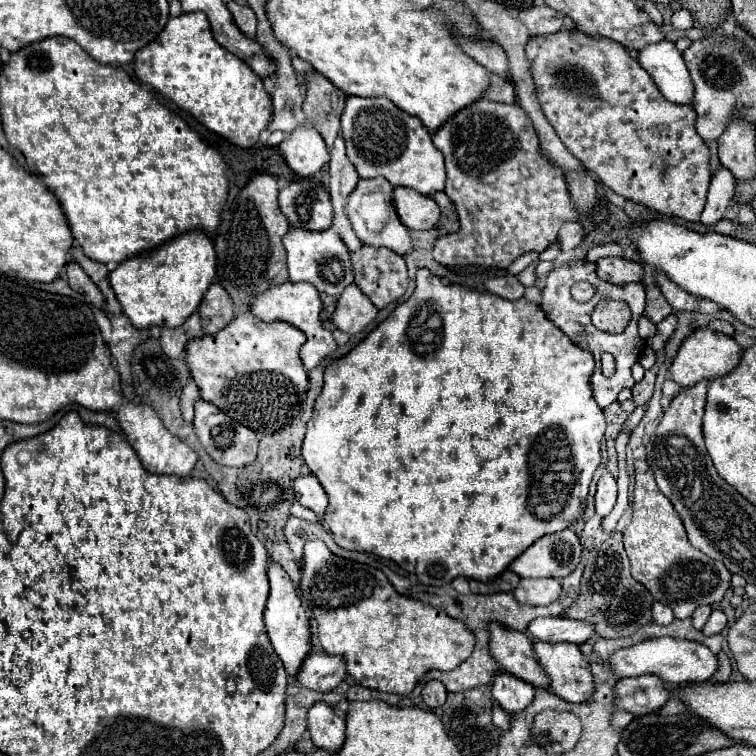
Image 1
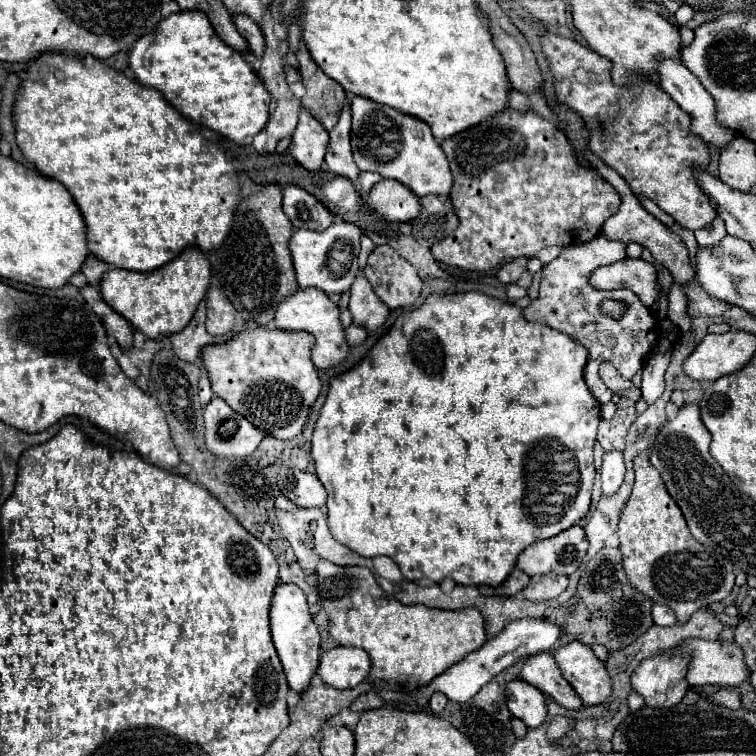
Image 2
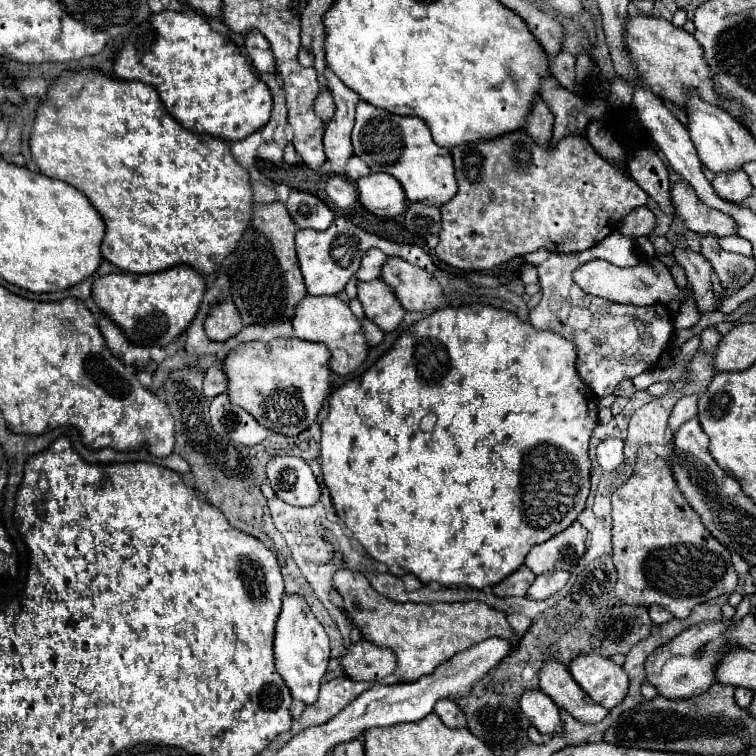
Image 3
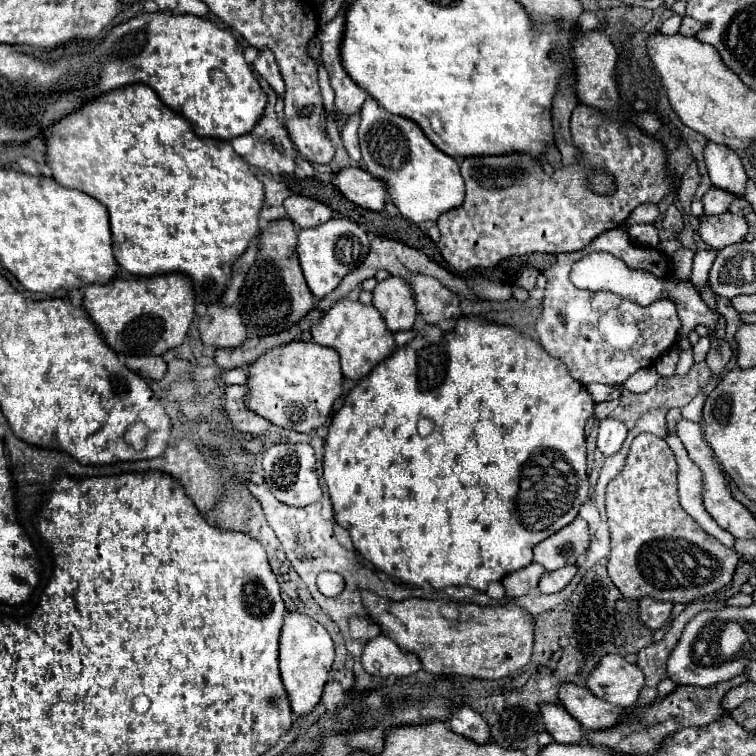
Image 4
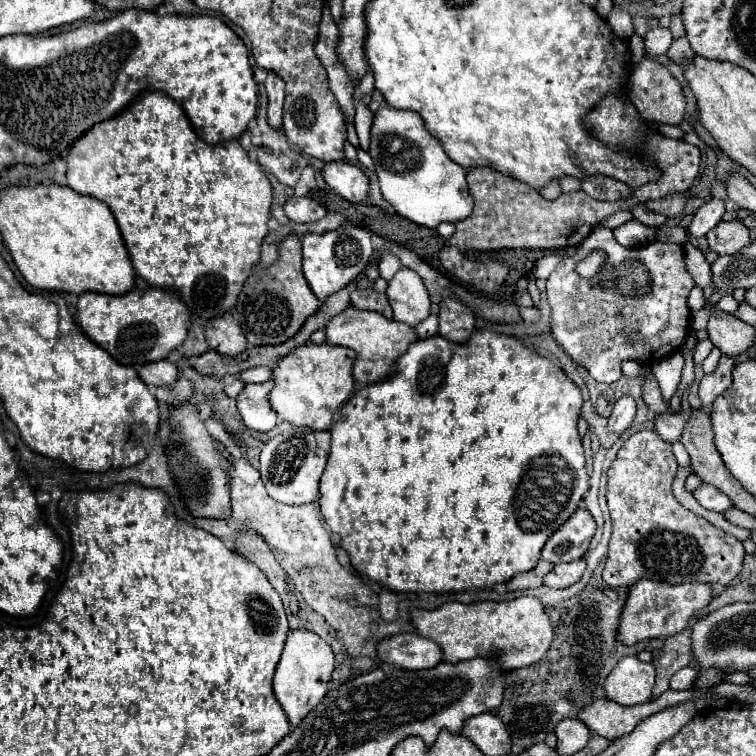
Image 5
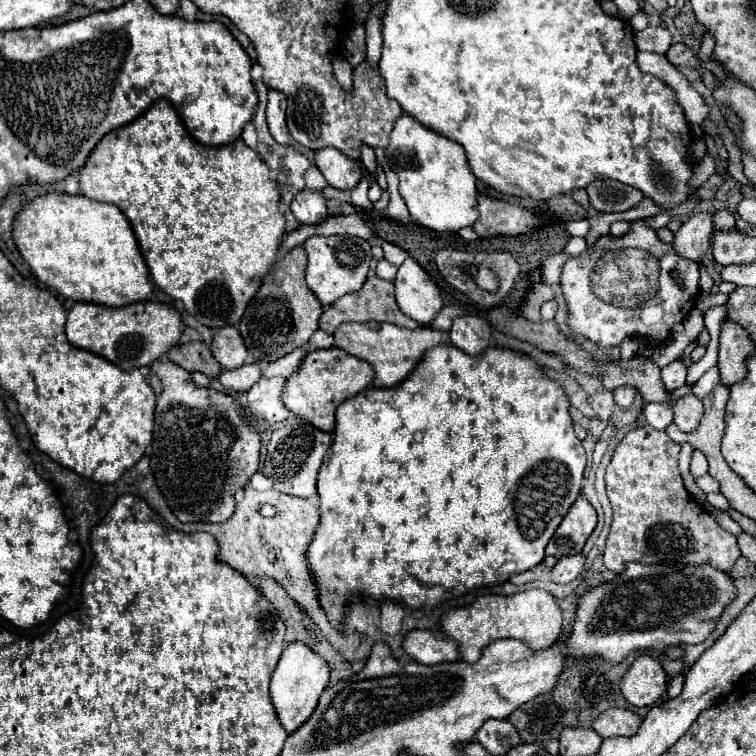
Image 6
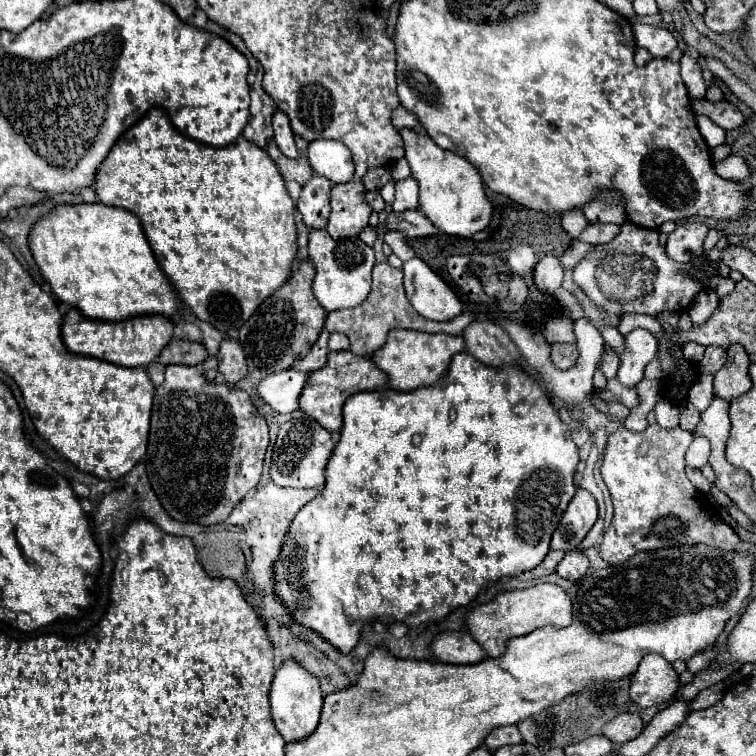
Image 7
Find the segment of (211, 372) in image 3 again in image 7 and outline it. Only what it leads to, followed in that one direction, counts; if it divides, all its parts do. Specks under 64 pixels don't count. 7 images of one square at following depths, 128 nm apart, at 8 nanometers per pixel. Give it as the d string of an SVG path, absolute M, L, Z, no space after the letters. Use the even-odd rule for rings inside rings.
M324 330L320 334L320 338L316 340L316 344L312 346L312 350L306 354L306 358L300 358L296 362L296 366L292 366L292 368L294 370L306 370L306 372L322 368L326 364L326 356L328 356L328 338L330 338L330 332Z

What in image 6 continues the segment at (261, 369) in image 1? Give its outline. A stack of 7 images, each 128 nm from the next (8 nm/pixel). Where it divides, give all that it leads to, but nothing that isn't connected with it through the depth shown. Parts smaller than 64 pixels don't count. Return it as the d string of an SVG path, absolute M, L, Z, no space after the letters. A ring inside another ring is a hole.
M328 348L328 350L314 350L304 358L304 364L300 370L286 382L282 400L290 412L296 416L308 420L316 428L324 432L334 432L336 420L334 412L340 402L344 402L350 396L356 396L364 388L368 388L374 380L374 370L368 362L340 350L340 348Z

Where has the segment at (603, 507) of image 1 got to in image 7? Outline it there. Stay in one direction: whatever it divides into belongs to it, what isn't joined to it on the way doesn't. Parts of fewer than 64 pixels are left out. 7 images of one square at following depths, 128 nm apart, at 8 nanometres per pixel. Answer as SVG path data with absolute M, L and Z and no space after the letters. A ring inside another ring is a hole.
M634 330L624 336L624 352L620 354L620 370L618 378L626 386L636 386L642 376L646 364L654 358L658 350L656 338L648 330Z

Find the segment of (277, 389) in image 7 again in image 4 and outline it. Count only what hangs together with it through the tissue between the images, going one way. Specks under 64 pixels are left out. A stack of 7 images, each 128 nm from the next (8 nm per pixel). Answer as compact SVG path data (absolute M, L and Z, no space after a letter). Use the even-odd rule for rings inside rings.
M228 386L226 396L224 396L224 414L226 414L226 420L232 422L234 430L252 434L252 436L260 436L268 432L272 424L266 418L256 416L252 410L246 408L244 400L248 394L250 392L244 386Z

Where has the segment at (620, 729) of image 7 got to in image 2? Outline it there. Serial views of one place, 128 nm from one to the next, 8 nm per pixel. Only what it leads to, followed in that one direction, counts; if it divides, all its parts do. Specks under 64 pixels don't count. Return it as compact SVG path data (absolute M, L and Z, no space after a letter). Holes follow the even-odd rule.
M534 654L524 658L526 664L520 670L520 678L538 690L542 690L546 696L556 700L560 706L568 710L582 710L586 704L580 700L580 696L574 692L574 688L564 680L556 660L552 654Z

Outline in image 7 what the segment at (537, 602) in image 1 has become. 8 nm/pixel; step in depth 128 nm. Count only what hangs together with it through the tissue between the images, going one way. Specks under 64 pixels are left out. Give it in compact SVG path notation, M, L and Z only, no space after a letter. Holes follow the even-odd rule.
M572 550L572 552L566 552L566 556L562 558L562 562L558 564L556 572L562 576L562 578L568 578L568 580L580 580L586 570L590 568L590 562L588 558L584 556L584 552L580 550Z

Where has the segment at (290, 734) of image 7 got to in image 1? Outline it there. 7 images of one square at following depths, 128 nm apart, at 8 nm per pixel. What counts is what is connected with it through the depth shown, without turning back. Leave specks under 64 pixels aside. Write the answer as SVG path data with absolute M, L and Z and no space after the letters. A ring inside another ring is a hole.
M270 564L270 570L268 570L268 580L270 580L270 598L268 598L268 604L266 604L266 610L264 610L264 622L266 622L266 628L268 628L268 636L270 636L270 642L276 650L276 654L280 656L286 672L290 676L296 678L296 674L300 672L302 668L302 662L304 658L310 654L312 650L312 632L310 632L310 618L302 606L302 600L292 584L292 580L288 578L288 574L278 566L278 564Z

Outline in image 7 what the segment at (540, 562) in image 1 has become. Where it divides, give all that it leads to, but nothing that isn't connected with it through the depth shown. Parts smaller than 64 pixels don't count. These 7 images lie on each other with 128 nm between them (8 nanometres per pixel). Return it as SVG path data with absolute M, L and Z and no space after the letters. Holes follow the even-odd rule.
M576 488L574 498L570 500L554 536L552 536L552 550L576 550L578 544L582 542L582 538L590 532L590 528L594 526L598 518L598 506L596 506L596 498L584 490L584 488Z

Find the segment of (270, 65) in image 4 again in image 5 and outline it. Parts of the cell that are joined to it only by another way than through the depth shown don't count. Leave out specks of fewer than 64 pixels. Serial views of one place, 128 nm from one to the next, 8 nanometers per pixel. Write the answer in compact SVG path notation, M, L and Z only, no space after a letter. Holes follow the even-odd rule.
M268 72L264 86L268 92L268 124L274 130L280 130L282 128L282 104L284 104L284 82L274 72Z

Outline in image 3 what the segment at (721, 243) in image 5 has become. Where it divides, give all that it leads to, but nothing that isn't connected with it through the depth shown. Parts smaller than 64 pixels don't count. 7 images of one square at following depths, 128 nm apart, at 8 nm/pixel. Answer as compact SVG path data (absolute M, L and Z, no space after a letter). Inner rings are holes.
M676 182L674 188L670 190L670 200L674 204L676 216L680 220L684 220L686 228L690 228L692 232L696 232L700 236L710 234L716 238L736 234L736 220L720 210L700 204L700 200L696 198L696 192L690 184Z

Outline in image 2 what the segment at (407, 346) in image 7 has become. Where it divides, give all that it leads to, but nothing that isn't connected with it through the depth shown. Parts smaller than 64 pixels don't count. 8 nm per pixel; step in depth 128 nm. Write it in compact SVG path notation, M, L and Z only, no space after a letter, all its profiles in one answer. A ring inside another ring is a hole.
M298 290L288 300L284 300L284 304L280 304L280 308L276 310L274 328L312 334L316 338L316 344L312 348L312 362L320 370L328 370L342 364L350 354L350 346L346 342L346 328L340 322L340 308L320 290Z

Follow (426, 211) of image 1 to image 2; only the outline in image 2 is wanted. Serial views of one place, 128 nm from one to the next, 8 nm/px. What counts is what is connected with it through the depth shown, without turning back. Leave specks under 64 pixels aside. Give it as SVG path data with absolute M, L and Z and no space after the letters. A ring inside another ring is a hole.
M386 178L370 190L368 206L388 222L410 222L420 214L420 200L404 184Z

